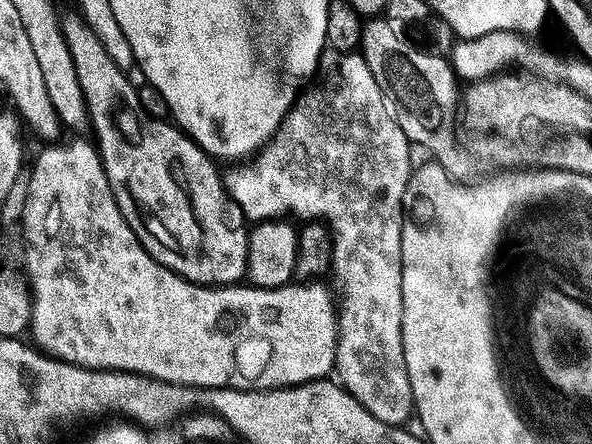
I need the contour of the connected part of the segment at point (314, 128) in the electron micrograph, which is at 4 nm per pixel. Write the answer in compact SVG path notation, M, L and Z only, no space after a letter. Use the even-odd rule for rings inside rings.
M361 53L335 54L330 58L334 59L327 58L313 82L299 94L274 138L253 161L231 166L234 168L225 172L224 180L227 193L251 224L293 217L325 223L330 228L334 241L332 276L342 290L343 299L338 321L337 378L372 417L390 427L401 428L409 424L415 414L412 381L408 377L402 344L402 234L406 220L404 197L412 174L412 144L394 118L380 85L376 85L376 77L372 77L366 58Z

